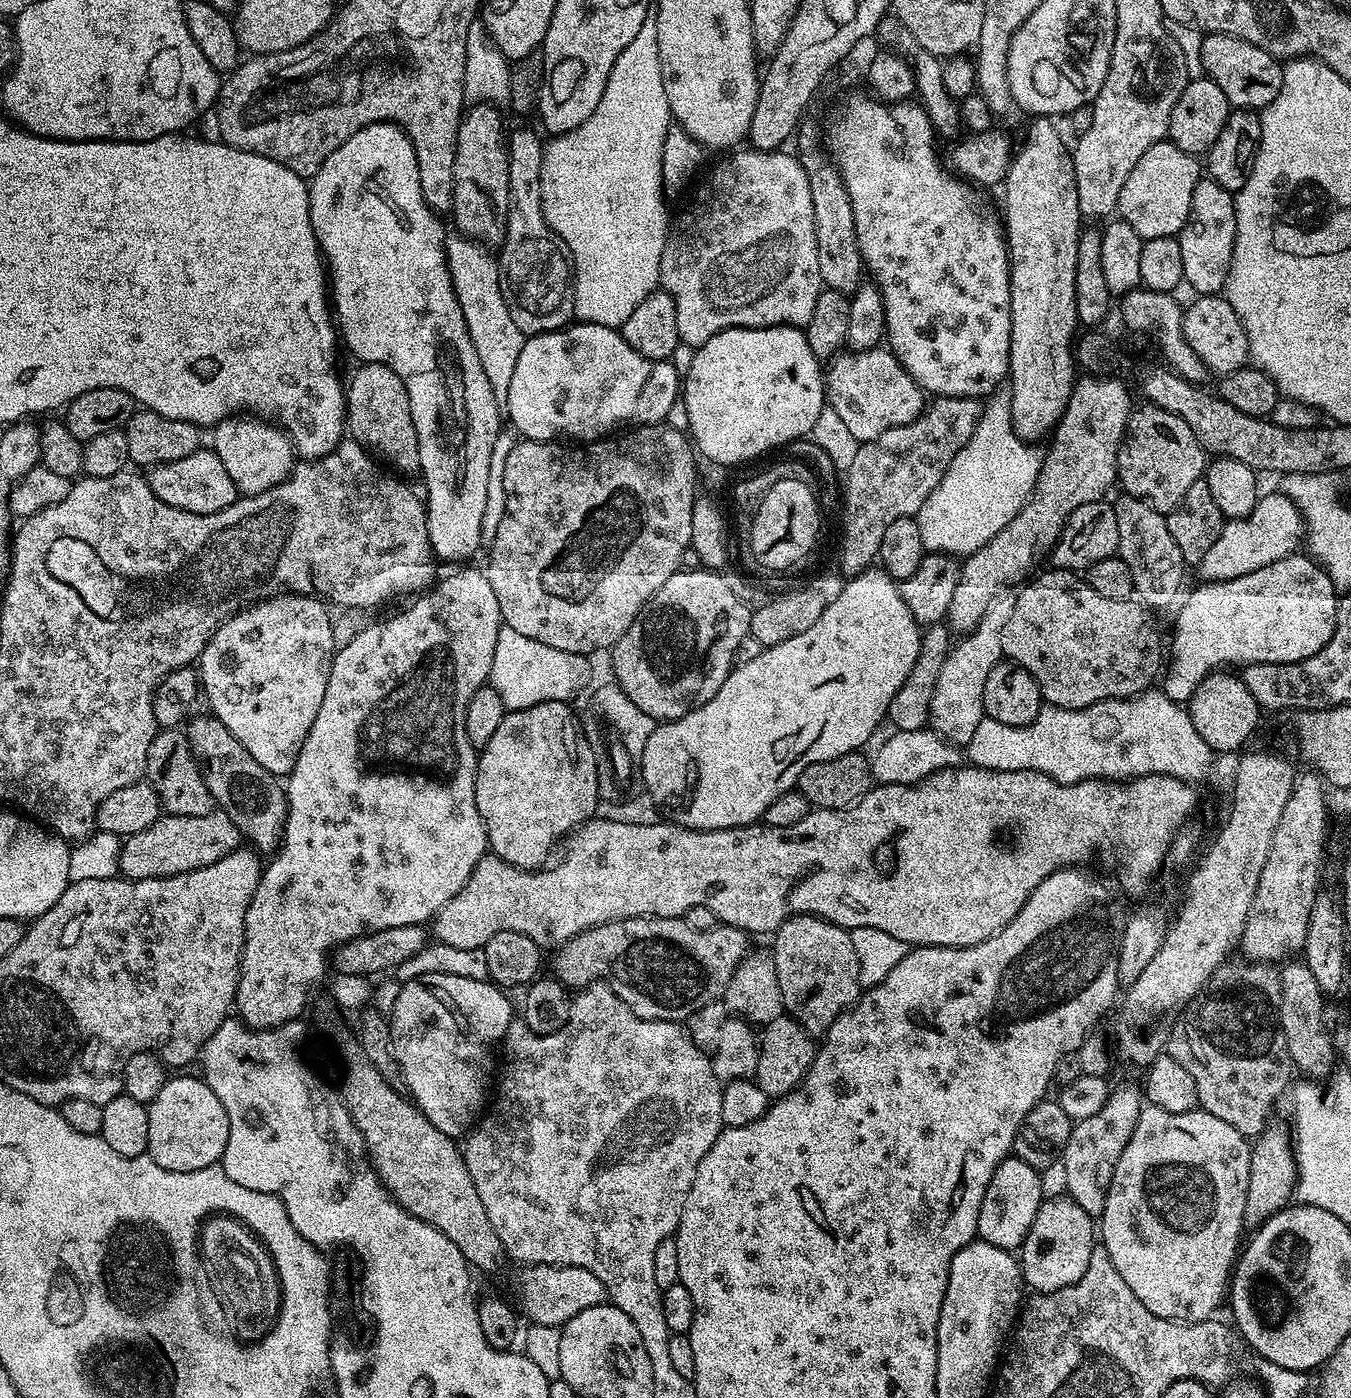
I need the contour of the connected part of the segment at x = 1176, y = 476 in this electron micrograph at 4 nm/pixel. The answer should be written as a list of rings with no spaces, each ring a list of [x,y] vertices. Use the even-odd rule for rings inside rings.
[[[1145,403],[1143,407],[1137,407],[1128,420],[1128,429],[1124,432],[1118,450],[1116,478],[1119,487],[1124,487],[1123,491],[1127,495],[1146,501],[1155,512],[1167,514],[1176,509],[1182,498],[1186,498],[1190,486],[1194,486],[1194,482],[1205,475],[1206,453],[1198,438],[1194,438],[1194,430],[1190,430],[1190,426],[1186,426],[1186,422],[1178,418],[1178,414],[1170,414],[1170,410],[1156,408],[1150,403]]]

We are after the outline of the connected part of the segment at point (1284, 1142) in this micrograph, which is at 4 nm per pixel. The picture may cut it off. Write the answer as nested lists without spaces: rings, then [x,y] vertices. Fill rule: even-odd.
[[[1269,1123],[1252,1144],[1250,1158],[1250,1186],[1246,1192],[1244,1222],[1255,1230],[1269,1220],[1276,1212],[1289,1207],[1296,1191],[1296,1153],[1294,1137],[1289,1125]]]

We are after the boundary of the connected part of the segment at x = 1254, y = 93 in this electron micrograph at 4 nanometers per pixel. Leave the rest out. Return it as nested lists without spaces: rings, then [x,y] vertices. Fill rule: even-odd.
[[[1209,32],[1200,44],[1200,64],[1204,67],[1203,75],[1226,94],[1229,105],[1236,110],[1263,110],[1278,98],[1278,90],[1282,90],[1284,64],[1276,57],[1266,54],[1258,46],[1246,42],[1242,38],[1234,38],[1226,34]]]

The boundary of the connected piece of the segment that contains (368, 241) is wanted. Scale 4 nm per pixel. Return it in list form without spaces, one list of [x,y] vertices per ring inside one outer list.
[[[371,124],[366,126],[362,130],[358,130],[358,134],[354,134],[354,138],[346,138],[346,142],[342,142],[342,146],[338,146],[338,150],[334,150],[334,154],[330,154],[330,158],[326,158],[326,162],[322,162],[320,169],[315,172],[310,178],[308,184],[308,201],[310,202],[310,222],[312,223],[312,229],[316,235],[316,243],[320,245],[322,253],[322,259],[326,265],[327,275],[330,277],[330,304],[334,309],[334,320],[338,325],[339,335],[342,337],[342,344],[349,348],[354,355],[357,356],[357,361],[363,363],[382,363],[383,366],[388,366],[391,370],[394,370],[395,374],[398,374],[399,378],[402,378],[402,383],[406,386],[406,394],[409,395],[410,415],[414,422],[414,430],[417,431],[418,440],[418,458],[420,459],[419,475],[424,475],[424,492],[426,497],[426,519],[428,521],[428,544],[432,547],[433,553],[437,557],[440,556],[444,560],[464,560],[460,562],[468,562],[472,555],[476,551],[482,548],[480,541],[480,531],[482,530],[482,512],[486,508],[486,484],[490,477],[490,460],[494,449],[494,442],[497,435],[502,432],[502,426],[500,426],[500,416],[502,420],[502,408],[501,405],[496,403],[494,398],[494,390],[490,390],[490,382],[486,378],[486,373],[482,371],[482,362],[478,362],[478,354],[474,351],[474,342],[470,342],[470,334],[466,330],[466,318],[462,314],[462,306],[458,306],[458,298],[454,294],[454,286],[452,285],[452,279],[450,278],[450,270],[448,269],[448,263],[446,262],[446,250],[444,249],[444,241],[446,239],[446,231],[440,225],[441,217],[437,213],[433,212],[428,207],[426,201],[424,201],[424,195],[422,194],[422,186],[418,182],[418,162],[416,161],[416,155],[414,154],[414,146],[410,142],[410,138],[404,133],[403,128],[398,124]]]

